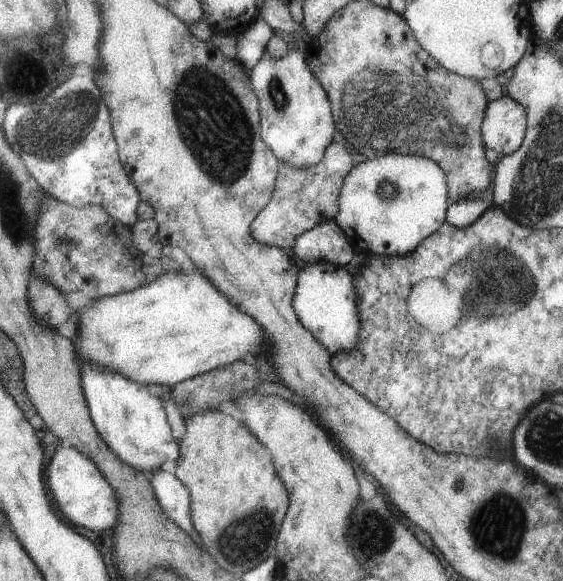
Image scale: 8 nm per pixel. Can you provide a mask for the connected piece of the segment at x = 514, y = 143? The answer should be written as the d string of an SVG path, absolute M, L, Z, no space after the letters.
M503 95L488 101L482 122L482 141L486 149L496 151L498 157L507 156L516 151L521 146L522 138L525 137L525 121L525 108L510 96Z

